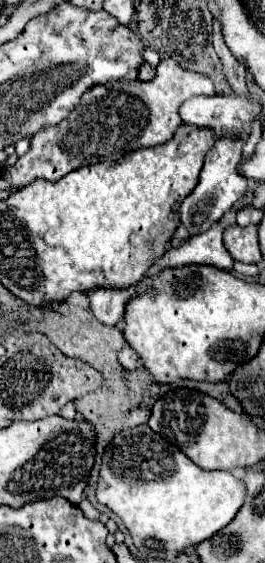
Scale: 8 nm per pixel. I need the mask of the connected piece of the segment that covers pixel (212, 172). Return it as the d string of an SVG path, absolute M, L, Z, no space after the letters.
M216 138L216 144L208 150L204 168L200 172L200 182L192 190L190 196L184 198L180 208L180 220L190 230L190 234L198 234L208 230L214 222L218 222L226 210L234 206L234 202L246 192L246 178L242 178L236 168L242 160L242 146L246 140L222 140Z

